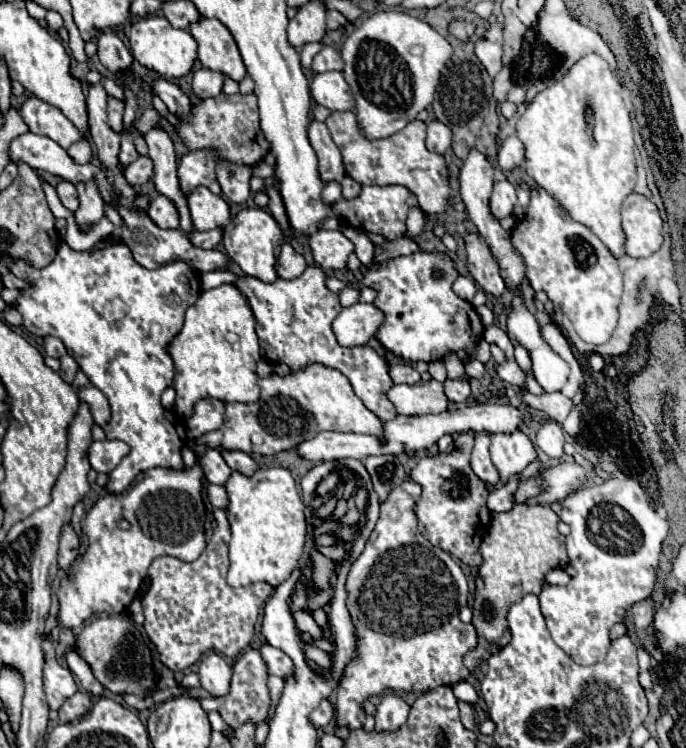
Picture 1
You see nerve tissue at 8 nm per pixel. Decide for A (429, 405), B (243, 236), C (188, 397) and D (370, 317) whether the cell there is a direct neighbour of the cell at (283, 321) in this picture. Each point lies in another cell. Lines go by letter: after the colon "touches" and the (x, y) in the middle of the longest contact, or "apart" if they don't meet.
A: touches (390, 401)
B: touches (259, 279)
C: touches (253, 317)
D: touches (335, 336)

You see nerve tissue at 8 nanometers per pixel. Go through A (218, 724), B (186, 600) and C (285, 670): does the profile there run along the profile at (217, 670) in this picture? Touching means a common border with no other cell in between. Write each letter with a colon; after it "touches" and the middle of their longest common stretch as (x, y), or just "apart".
A: apart
B: touches (213, 651)
C: apart

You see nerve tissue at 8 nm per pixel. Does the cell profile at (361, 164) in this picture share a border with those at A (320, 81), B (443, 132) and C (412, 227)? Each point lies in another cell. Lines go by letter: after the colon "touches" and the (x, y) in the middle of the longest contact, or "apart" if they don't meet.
A: touches (342, 110)
B: touches (425, 144)
C: touches (422, 209)

